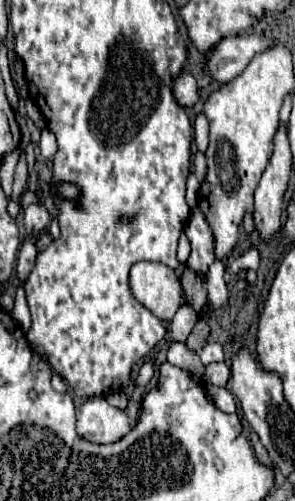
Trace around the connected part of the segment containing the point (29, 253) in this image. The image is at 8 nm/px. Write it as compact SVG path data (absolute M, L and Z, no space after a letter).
M25 238L19 248L19 256L17 256L17 278L21 284L25 284L25 278L29 276L33 264L35 264L35 256L37 256L37 248L35 248L33 240Z

